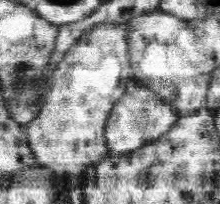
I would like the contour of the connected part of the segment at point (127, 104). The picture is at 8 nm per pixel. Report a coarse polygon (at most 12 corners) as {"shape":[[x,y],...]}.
{"shape":[[131,74],[107,122],[111,156],[170,133],[179,110]]}

